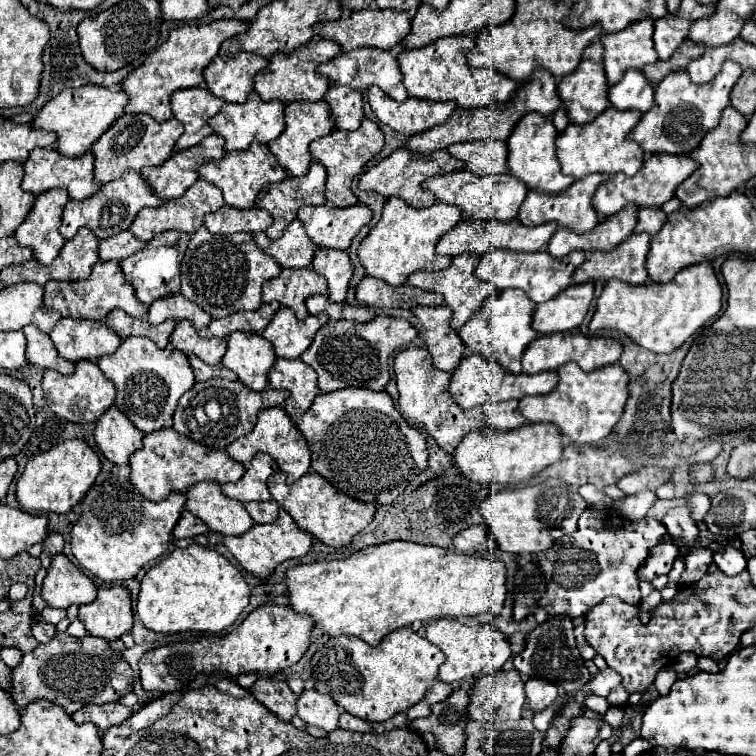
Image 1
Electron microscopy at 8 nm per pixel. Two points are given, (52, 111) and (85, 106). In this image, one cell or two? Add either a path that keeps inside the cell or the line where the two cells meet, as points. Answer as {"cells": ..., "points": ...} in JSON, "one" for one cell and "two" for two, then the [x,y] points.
{"cells":"one","points":[[70,117]]}

